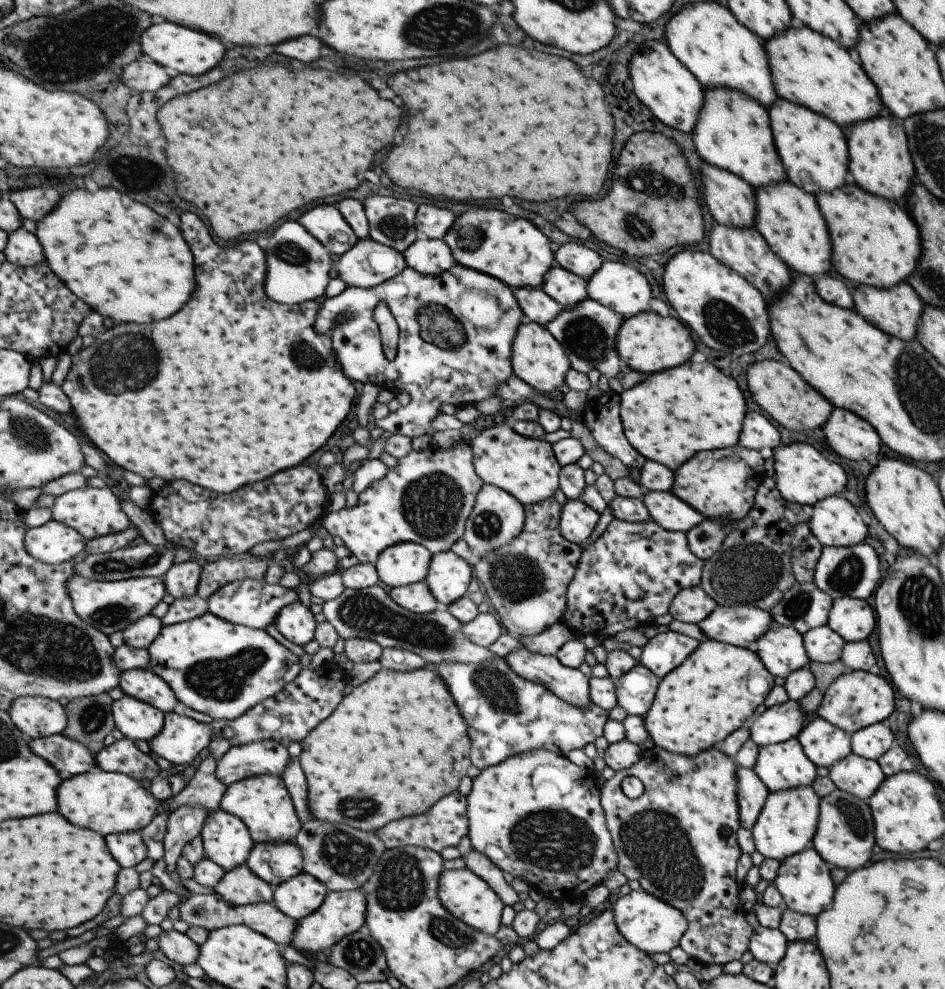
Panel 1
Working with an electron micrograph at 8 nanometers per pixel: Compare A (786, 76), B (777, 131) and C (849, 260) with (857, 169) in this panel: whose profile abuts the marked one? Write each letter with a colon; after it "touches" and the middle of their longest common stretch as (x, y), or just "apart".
A: touches (865, 119)
B: touches (847, 156)
C: touches (870, 192)

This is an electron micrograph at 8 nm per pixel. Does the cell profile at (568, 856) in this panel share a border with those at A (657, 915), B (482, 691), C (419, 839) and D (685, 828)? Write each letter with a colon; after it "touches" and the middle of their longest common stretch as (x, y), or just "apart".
A: apart
B: touches (525, 750)
C: touches (465, 815)
D: touches (607, 829)

